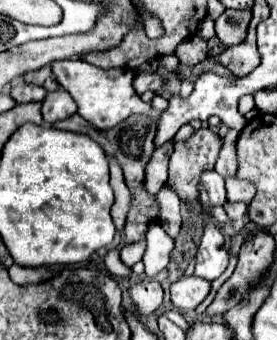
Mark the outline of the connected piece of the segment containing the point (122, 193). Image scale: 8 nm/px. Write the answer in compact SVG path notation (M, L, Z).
M111 157L109 163L111 163L111 187L113 187L113 193L115 193L115 205L111 209L111 215L113 215L117 231L123 231L125 215L129 211L129 189L125 185L123 177L121 177L121 167L119 167L117 159Z

